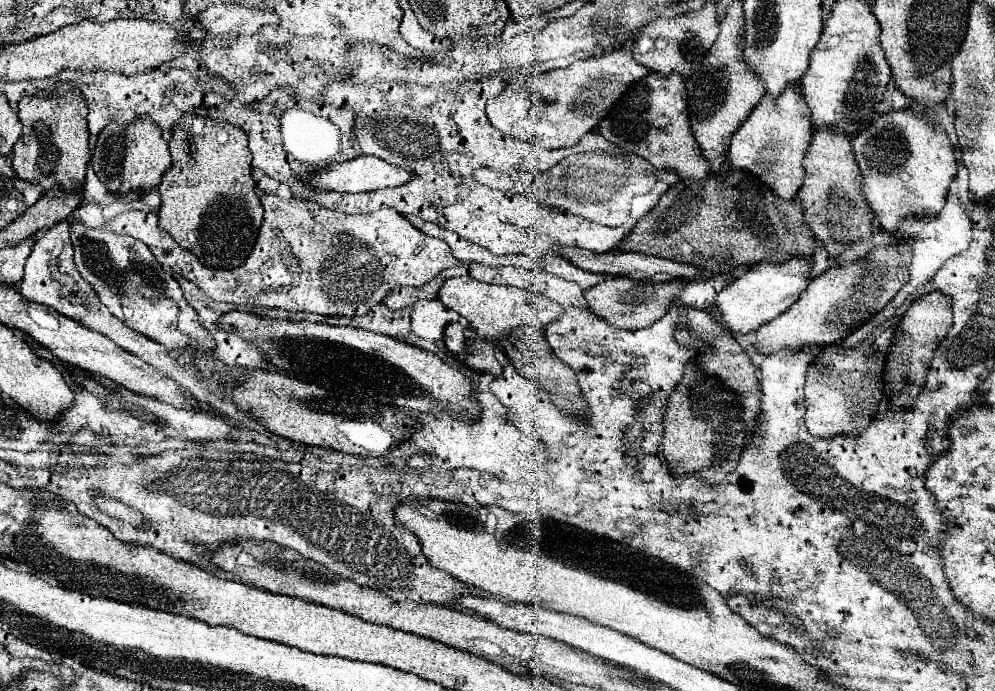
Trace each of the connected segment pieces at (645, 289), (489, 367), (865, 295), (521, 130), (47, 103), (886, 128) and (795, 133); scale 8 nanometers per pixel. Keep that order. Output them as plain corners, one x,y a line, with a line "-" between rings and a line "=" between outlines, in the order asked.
609,277
601,281
599,285
587,289
583,295
589,303
591,313
605,319
609,325
619,329
641,329
649,327
655,321
659,321
671,307
671,303
677,299
677,295
683,291
683,281
667,281
667,283
645,283
645,281
633,281
627,277
=
469,275
447,279
439,291
439,301
447,309
453,309
461,317
465,317
469,328
473,331
467,335
465,365
477,373
491,373
493,377
499,377
501,369
503,369
501,361
497,359
497,347
503,349
499,338
506,338
513,329
513,325
521,325
521,321
535,319
535,325
547,325
549,321
557,319
557,315
561,311
559,305
547,303
549,299
545,299
545,297
537,297
537,295
517,289
517,287
479,283
477,279
473,279
=
887,245
869,251
869,255
851,265
835,265
821,277
815,277
805,293
789,307
789,311
781,313
771,323
763,325
757,335
753,347
761,355
771,355
781,349
791,349
793,353
811,345
825,347
839,343
849,337
861,325
865,325
875,313
879,313
901,289
907,281
907,265
911,261
911,247
903,245
=
627,47
601,57
575,61
567,69
541,75
521,73
515,75
503,93
493,97
493,111
487,111
487,119
497,123
497,129
511,139
538,143
543,149
573,147
585,133
595,131
625,89
645,75
649,71
633,59
=
59,83
51,95
23,97
17,105
23,123
21,139
13,147
13,169
19,179
41,185
41,191
59,187
63,191
79,191
85,183
89,163
89,131
87,105
83,95
71,83
=
895,111
895,113
879,115
877,121
873,121
863,133
859,133
855,137
853,153
855,153
855,161
861,169
861,177
863,177
861,183
863,183
867,205
883,231
895,233
903,219
931,217
943,209
949,185
957,173
955,149
951,147
945,133
941,133
939,129
925,123
913,111
=
797,85
787,87
779,99
771,99
765,95
761,103
753,109
749,119
731,137
731,147
727,157
729,169
753,173
781,199
785,201
795,199
805,179
803,157
809,149
811,137
813,131
811,131
809,109

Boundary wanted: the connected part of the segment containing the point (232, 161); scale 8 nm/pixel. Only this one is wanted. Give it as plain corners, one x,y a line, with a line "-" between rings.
183,115
169,141
171,169
163,175
159,185
159,227
167,231
181,249
191,251
199,261
203,261
203,265
211,269
235,269
249,257
263,223
263,207
255,195
255,181
251,177
251,151
247,147
247,135
227,121
205,119
201,131
195,131
193,123
195,115

